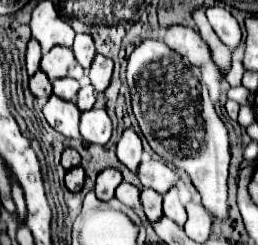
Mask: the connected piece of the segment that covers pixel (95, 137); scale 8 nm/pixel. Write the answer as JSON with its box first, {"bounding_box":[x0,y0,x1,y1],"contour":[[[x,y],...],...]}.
{"bounding_box":[81,106,111,144],"contour":[[[93,106],[81,114],[81,136],[91,144],[107,144],[111,138],[111,120],[103,106]]]}

